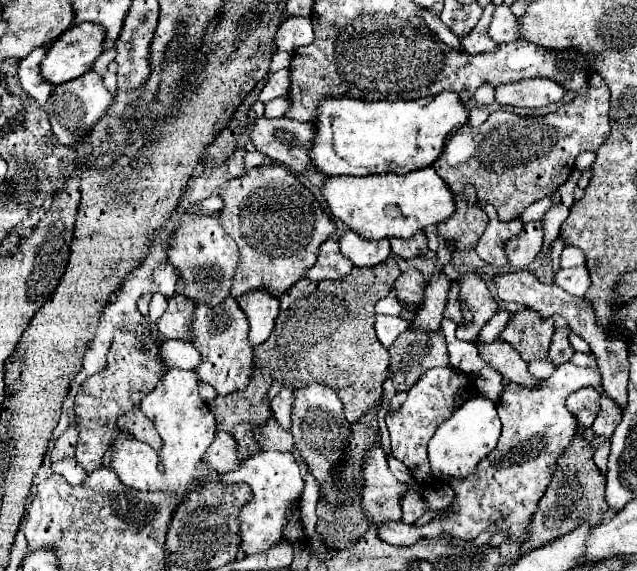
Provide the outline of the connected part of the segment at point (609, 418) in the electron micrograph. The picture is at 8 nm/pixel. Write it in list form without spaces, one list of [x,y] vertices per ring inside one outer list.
[[[605,394],[601,396],[601,412],[593,424],[593,432],[601,436],[605,442],[611,438],[615,426],[621,422],[621,412],[617,412],[617,408],[619,406],[613,406]]]

